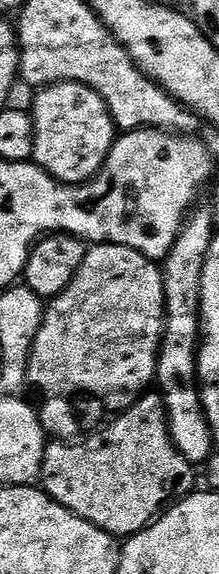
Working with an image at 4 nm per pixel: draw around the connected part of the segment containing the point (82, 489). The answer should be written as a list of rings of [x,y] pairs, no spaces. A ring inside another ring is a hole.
[[[151,389],[139,396],[134,403],[125,411],[118,412],[114,416],[116,419],[112,421],[108,427],[100,429],[96,435],[91,435],[87,439],[87,443],[79,443],[80,441],[51,441],[48,442],[45,449],[43,460],[41,461],[41,469],[38,477],[38,482],[41,484],[41,489],[50,499],[55,499],[65,509],[69,509],[69,513],[77,513],[77,517],[81,517],[85,521],[89,521],[93,525],[97,525],[97,529],[101,529],[105,533],[116,537],[130,537],[142,531],[149,523],[155,522],[167,508],[179,502],[180,499],[192,494],[195,483],[196,468],[189,461],[185,461],[185,457],[181,457],[181,453],[173,445],[171,434],[167,428],[167,410],[163,408],[163,397],[158,390]]]

